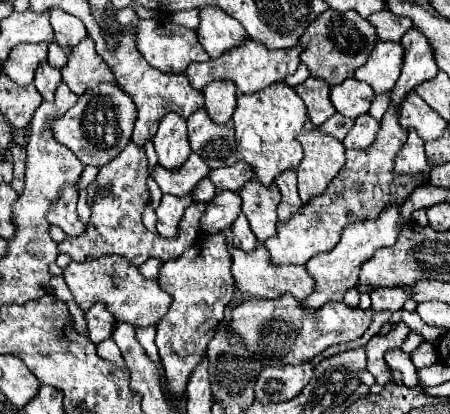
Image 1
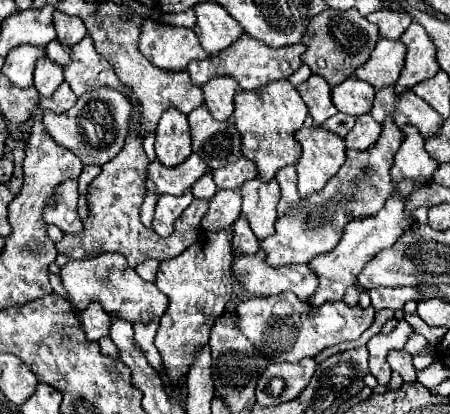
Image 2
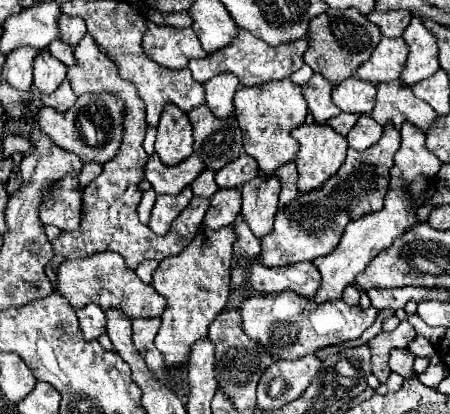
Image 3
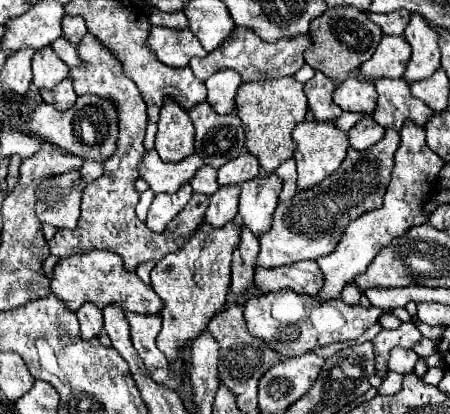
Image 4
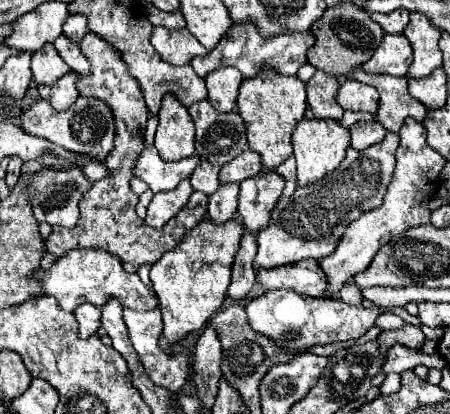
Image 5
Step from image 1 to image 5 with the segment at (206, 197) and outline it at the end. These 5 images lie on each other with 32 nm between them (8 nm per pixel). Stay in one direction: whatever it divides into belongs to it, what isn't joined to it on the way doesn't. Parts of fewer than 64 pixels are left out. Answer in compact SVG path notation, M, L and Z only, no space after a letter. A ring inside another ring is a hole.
M202 162L200 168L196 168L196 172L190 178L192 188L198 190L198 192L204 192L208 196L214 194L218 190L218 186L220 186L218 172L220 172L220 166L212 166L208 162Z

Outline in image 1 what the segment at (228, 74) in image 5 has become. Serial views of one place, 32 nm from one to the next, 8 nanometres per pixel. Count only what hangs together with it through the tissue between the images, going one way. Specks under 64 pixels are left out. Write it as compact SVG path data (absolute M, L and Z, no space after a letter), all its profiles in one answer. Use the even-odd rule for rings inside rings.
M216 80L204 88L206 112L216 124L228 124L236 108L236 86L228 80Z

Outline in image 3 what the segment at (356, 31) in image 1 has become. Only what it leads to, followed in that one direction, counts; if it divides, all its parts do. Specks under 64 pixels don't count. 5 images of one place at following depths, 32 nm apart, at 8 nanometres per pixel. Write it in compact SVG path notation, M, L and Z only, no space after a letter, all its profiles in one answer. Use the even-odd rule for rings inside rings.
M328 8L326 12L310 20L310 26L306 32L308 50L304 52L302 58L314 72L322 74L330 84L338 86L342 80L350 78L354 70L370 58L380 38L382 36L376 24L368 22L366 16L362 16L356 8L348 8L348 10Z

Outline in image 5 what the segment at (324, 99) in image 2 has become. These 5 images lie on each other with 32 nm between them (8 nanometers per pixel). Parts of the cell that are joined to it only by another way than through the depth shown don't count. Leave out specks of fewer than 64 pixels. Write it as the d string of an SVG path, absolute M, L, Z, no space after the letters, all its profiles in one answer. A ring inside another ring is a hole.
M320 70L312 76L312 80L306 82L306 94L308 94L308 104L314 112L316 118L322 120L340 120L344 110L340 104L336 104L336 88L338 88L336 76L328 76Z

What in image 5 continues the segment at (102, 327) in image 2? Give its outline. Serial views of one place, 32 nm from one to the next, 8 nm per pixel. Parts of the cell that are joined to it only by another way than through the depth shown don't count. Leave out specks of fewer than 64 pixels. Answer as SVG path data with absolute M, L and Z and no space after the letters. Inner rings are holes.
M82 304L76 308L76 320L80 324L80 338L90 338L100 328L100 308L94 304Z

